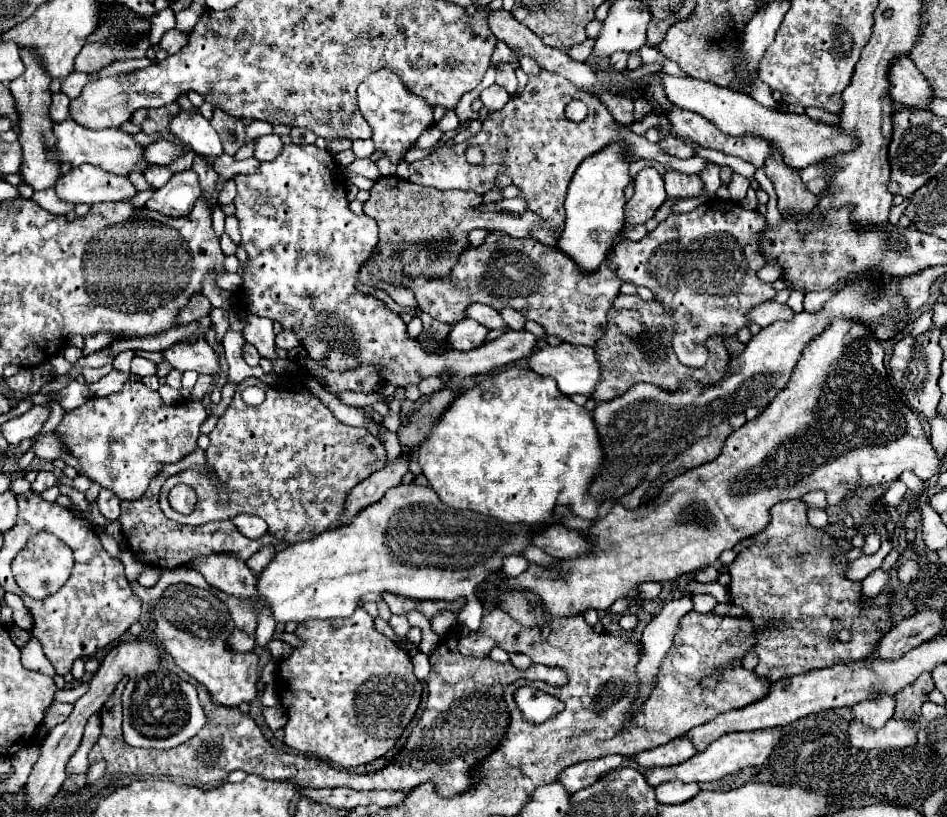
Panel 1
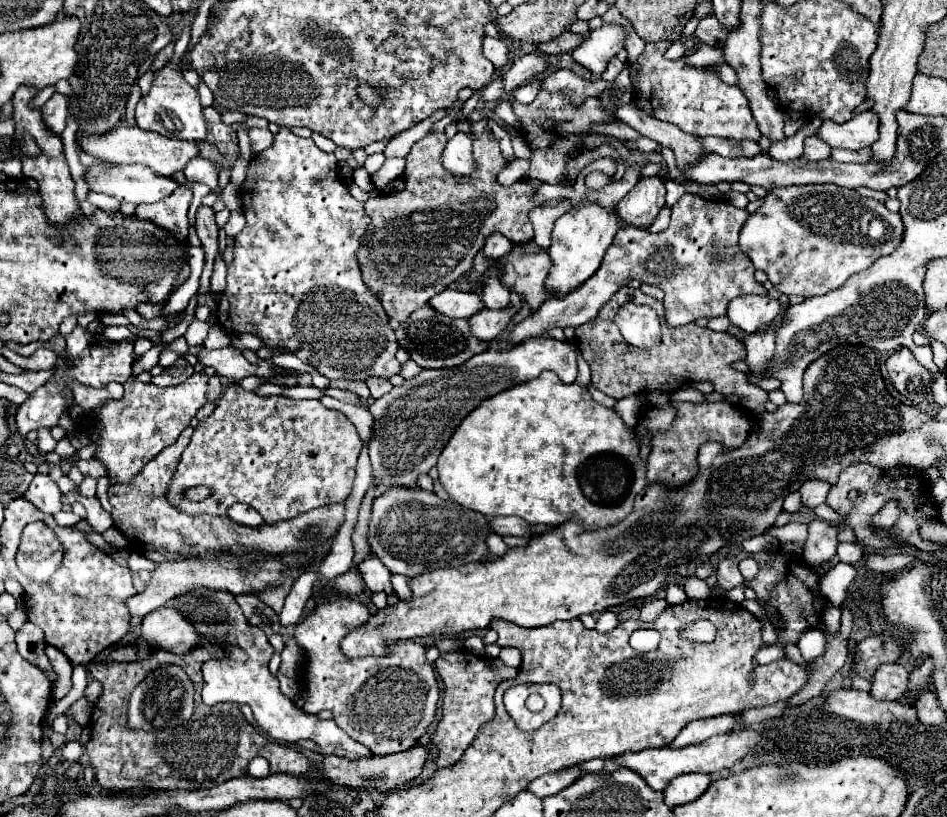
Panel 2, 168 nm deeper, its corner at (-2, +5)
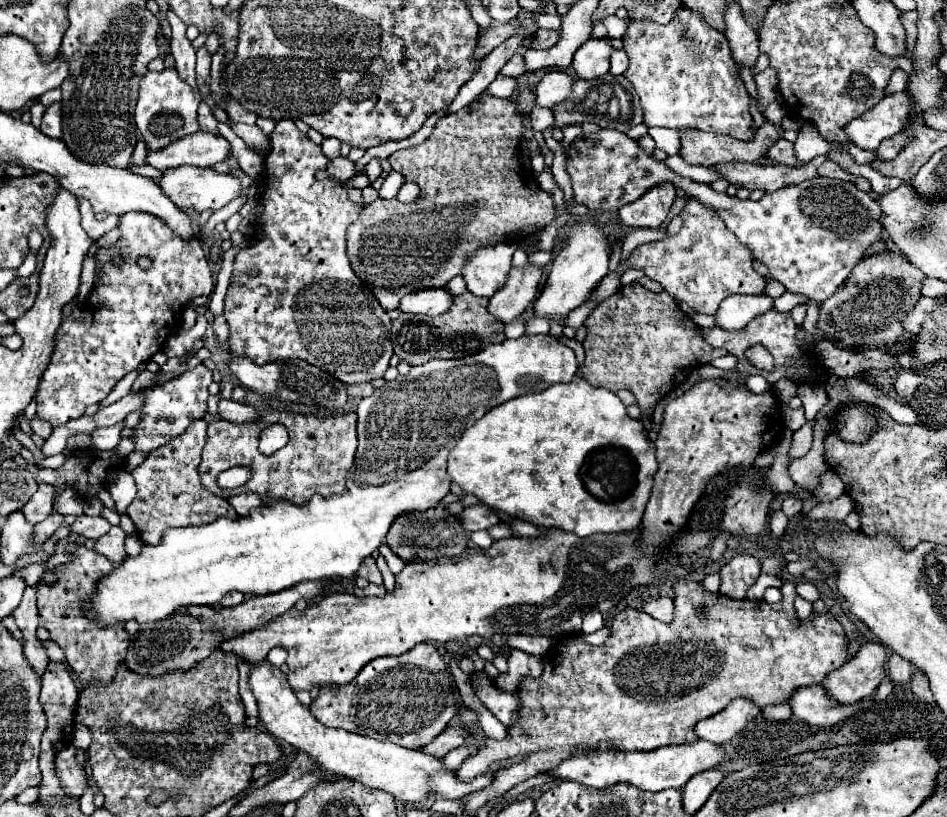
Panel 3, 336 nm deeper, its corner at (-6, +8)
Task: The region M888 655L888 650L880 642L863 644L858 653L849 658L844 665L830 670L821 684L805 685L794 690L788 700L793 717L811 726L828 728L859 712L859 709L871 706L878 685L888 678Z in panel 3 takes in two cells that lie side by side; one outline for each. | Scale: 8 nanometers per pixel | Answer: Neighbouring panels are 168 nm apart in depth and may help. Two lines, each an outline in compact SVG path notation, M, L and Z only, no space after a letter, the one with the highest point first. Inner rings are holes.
M868 642L860 646L860 650L854 657L849 658L844 665L838 669L830 670L824 680L822 687L832 701L839 705L854 705L856 703L872 699L875 692L885 678L888 678L886 664L889 652L880 642Z
M821 684L798 687L788 700L793 717L818 728L837 725L839 721L872 704L872 699L869 699L854 705L839 705L828 697Z

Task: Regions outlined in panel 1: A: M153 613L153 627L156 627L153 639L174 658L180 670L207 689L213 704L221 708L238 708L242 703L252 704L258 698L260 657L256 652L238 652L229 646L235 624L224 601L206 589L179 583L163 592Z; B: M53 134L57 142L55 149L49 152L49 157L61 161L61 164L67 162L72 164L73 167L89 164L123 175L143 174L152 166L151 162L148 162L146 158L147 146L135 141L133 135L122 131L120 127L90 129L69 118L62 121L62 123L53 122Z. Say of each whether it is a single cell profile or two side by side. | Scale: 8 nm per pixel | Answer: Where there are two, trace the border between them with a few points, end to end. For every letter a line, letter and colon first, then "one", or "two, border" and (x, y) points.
A: one
B: one

